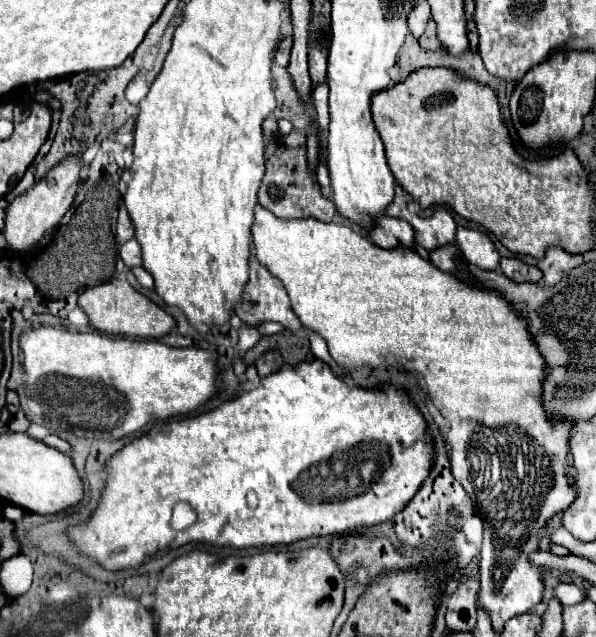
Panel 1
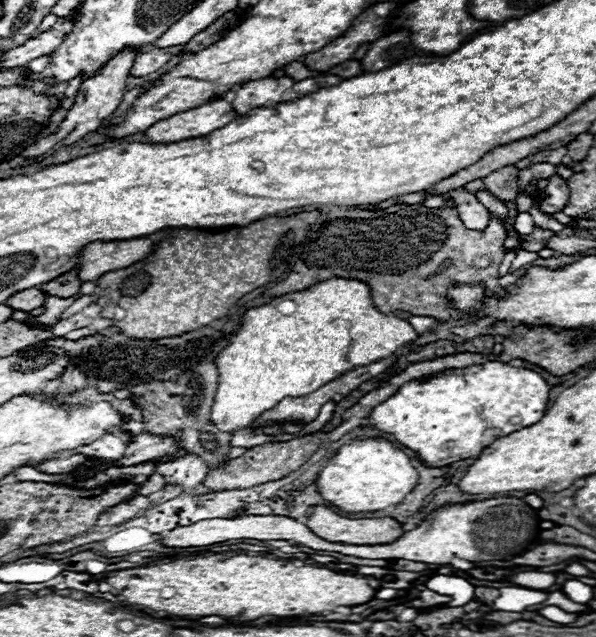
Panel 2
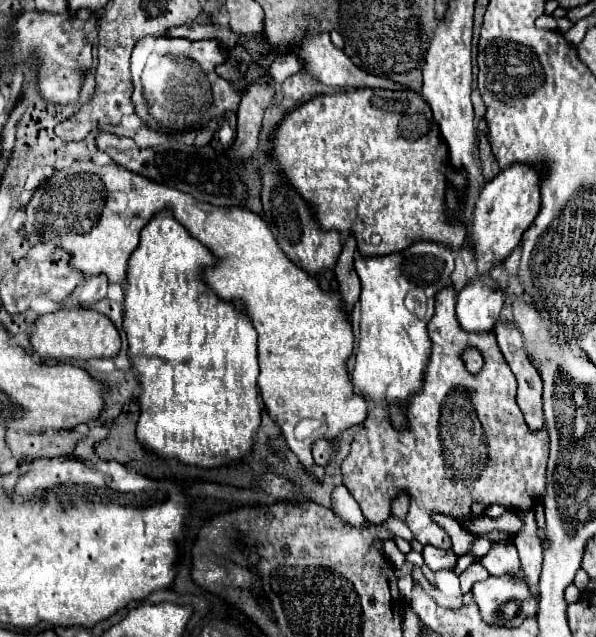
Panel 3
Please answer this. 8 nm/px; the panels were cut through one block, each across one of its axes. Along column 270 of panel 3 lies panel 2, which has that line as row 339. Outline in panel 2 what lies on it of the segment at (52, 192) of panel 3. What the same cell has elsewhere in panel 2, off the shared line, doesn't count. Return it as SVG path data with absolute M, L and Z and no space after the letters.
M330 278L308 290L274 298L246 312L230 346L216 358L218 390L212 422L222 432L246 428L282 398L306 396L348 370L392 356L418 338L410 322L378 312L368 286L360 280Z

